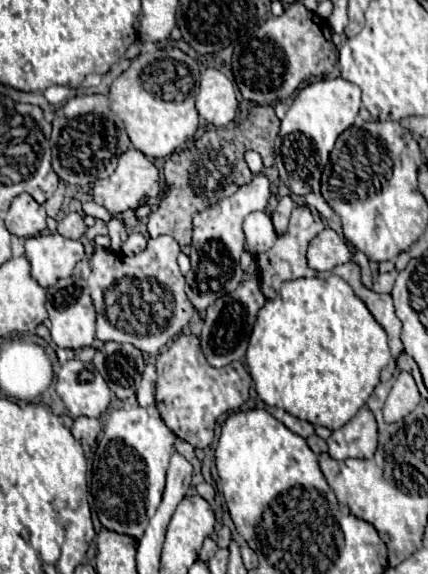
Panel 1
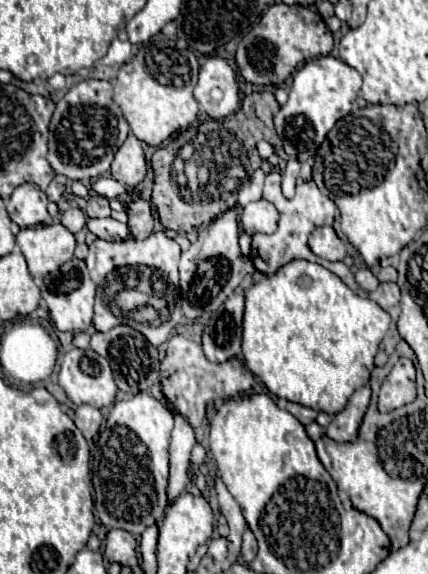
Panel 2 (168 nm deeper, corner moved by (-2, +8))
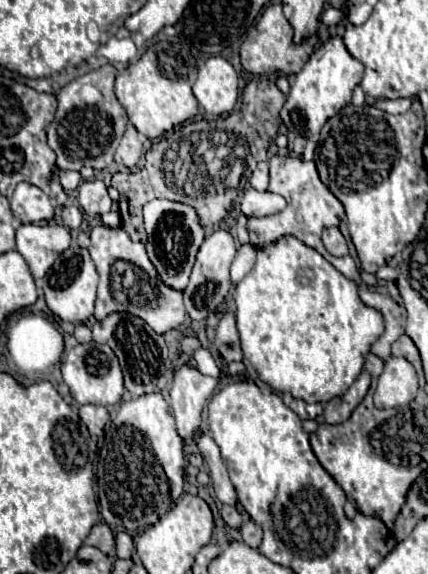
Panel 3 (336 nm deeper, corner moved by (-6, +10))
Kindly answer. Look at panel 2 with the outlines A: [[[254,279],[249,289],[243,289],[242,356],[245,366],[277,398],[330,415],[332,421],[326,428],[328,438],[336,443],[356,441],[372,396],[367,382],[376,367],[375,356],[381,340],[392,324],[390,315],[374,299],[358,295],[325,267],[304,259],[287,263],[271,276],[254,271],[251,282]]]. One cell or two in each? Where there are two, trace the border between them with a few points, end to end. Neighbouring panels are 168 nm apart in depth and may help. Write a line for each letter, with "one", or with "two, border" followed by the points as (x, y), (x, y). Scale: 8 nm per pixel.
A: two, border (366, 384), (361, 386), (332, 417)

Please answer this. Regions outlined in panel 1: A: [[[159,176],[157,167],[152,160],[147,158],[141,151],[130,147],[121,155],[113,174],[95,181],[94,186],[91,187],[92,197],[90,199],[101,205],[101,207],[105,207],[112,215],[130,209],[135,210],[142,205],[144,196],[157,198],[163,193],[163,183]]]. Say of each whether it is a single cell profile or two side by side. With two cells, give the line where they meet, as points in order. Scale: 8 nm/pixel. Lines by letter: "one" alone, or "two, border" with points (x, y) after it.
A: one

